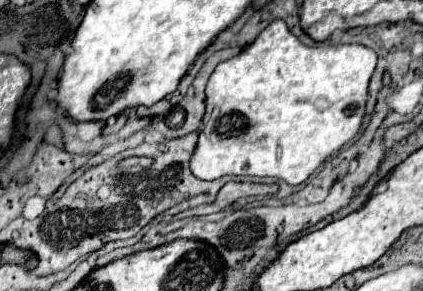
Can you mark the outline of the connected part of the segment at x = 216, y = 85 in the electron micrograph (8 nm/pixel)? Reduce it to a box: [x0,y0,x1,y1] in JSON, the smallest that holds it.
[190,21,376,185]

